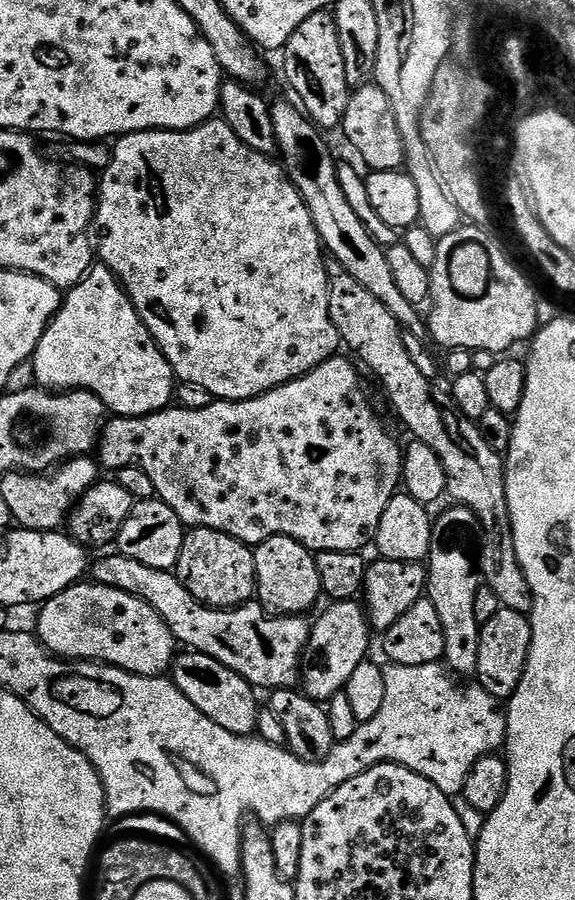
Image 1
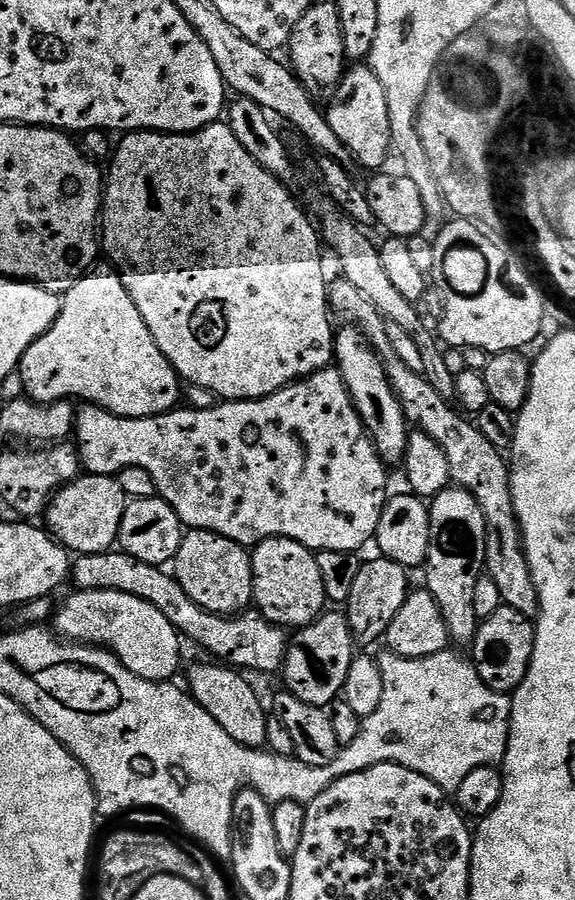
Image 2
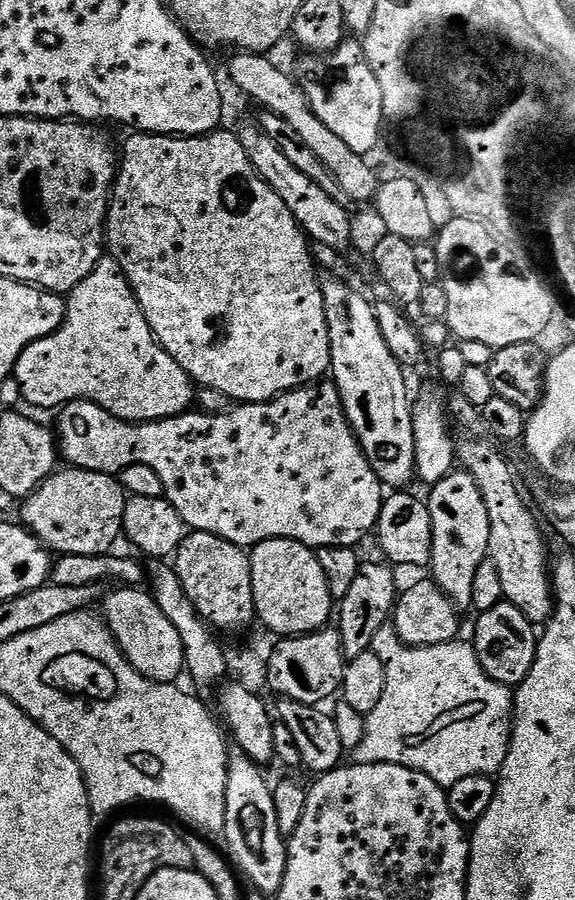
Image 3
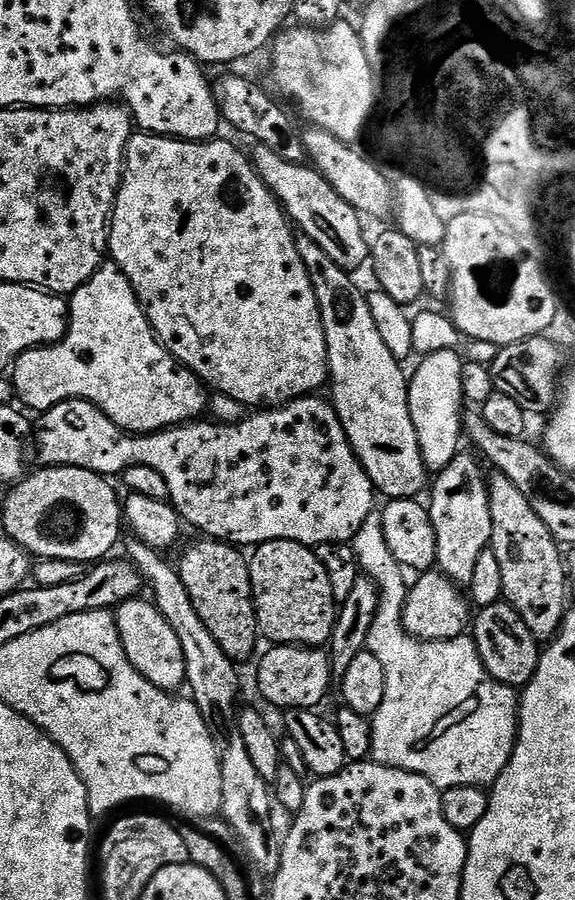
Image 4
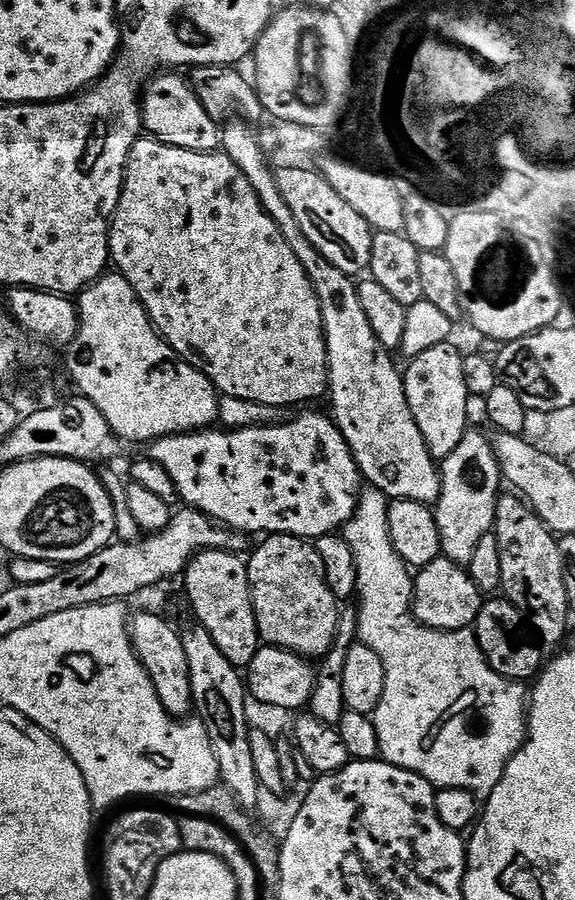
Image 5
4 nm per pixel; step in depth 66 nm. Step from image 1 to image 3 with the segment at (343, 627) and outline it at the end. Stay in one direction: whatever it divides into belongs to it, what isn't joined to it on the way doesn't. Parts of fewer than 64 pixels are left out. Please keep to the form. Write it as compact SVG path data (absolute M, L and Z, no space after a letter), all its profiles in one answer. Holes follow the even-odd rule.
M325 626L308 636L290 636L279 641L268 660L268 688L277 692L277 697L323 705L332 695L341 691L344 682L345 659L337 629Z

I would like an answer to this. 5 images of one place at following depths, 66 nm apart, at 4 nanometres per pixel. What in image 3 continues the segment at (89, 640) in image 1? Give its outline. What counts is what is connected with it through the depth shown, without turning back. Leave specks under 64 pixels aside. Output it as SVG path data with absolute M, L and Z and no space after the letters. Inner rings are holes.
M120 586L117 589L117 592L112 592L109 596L107 593L103 597L102 619L112 631L112 636L124 657L132 663L134 670L141 672L147 680L159 684L179 681L180 672L182 676L185 671L184 651L182 638L178 638L178 630L174 630L170 618L162 614L151 591L141 590L136 586Z

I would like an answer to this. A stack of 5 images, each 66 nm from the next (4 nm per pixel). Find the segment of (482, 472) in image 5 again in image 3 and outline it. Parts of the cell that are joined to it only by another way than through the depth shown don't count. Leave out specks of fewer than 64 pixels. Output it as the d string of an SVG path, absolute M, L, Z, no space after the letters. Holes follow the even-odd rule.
M454 470L442 482L431 485L426 503L432 523L431 579L454 602L457 610L472 608L474 574L484 560L489 559L490 514L486 514L486 502L478 490L478 482L468 472Z

